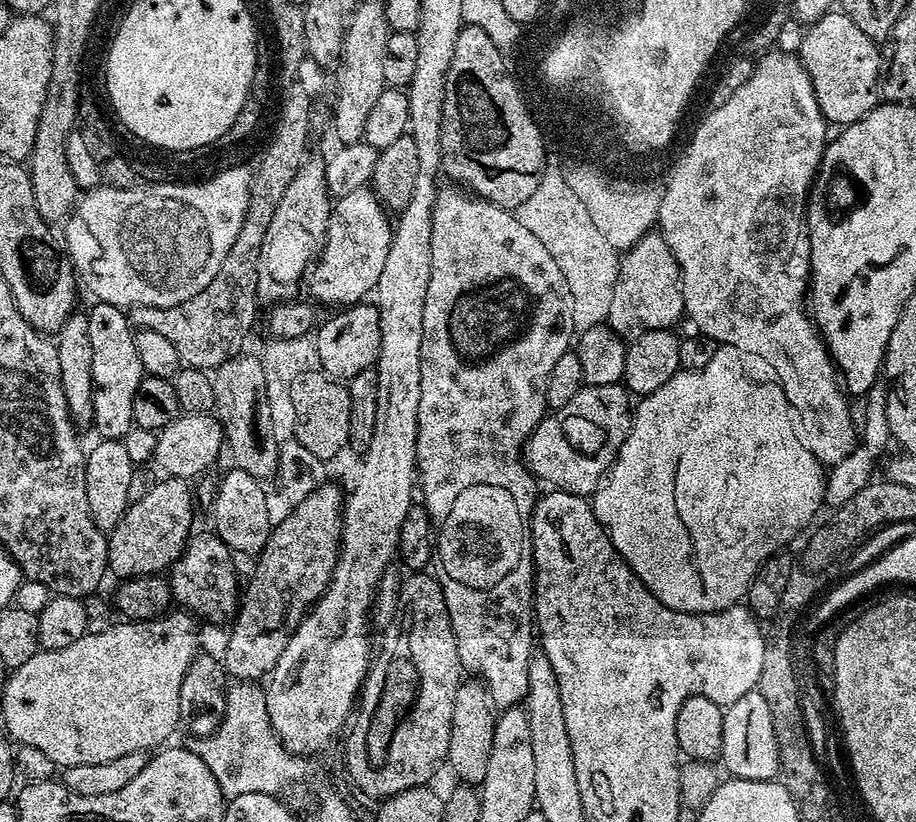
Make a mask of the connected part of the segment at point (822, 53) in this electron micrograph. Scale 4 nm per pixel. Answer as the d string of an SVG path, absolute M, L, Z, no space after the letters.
M838 11L834 16L829 16L827 20L822 20L820 24L813 28L809 33L808 38L804 43L804 58L808 63L805 69L806 74L810 78L810 82L814 86L814 98L818 100L818 106L822 110L825 120L832 126L847 126L858 122L862 117L869 112L871 108L875 108L878 103L878 93L882 88L882 56L880 60L880 52L878 49L877 41L866 38L866 34L862 34L862 30L858 30L858 26L854 26L854 22L850 22L850 18L844 15L843 12Z

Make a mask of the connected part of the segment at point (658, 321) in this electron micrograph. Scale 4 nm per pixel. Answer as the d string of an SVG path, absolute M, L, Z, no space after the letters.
M644 234L639 238L637 244L635 241L623 253L606 321L609 328L625 338L641 336L657 326L676 326L672 324L678 323L680 316L682 320L685 315L680 267L670 246L659 234Z

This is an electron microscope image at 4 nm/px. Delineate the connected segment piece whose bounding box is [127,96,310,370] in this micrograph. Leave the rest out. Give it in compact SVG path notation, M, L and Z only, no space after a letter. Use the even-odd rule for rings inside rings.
M296 96L292 104L288 104L288 116L278 120L276 133L272 136L272 141L268 144L268 149L264 152L264 157L260 160L260 165L255 165L252 178L252 202L248 206L248 213L242 222L242 230L238 230L238 238L234 238L234 246L230 246L230 254L226 254L226 262L222 262L222 270L194 298L186 298L186 302L178 302L178 306L169 308L155 308L154 306L136 305L127 313L128 323L133 329L145 328L154 330L157 334L163 334L165 338L170 338L170 342L178 350L178 358L181 365L190 368L202 368L205 370L215 370L219 364L226 362L230 357L237 355L244 344L244 339L252 332L252 323L256 320L256 283L258 282L258 254L262 250L262 238L266 238L266 230L270 226L270 218L274 218L274 210L278 210L278 202L282 202L282 194L286 194L286 186L290 186L290 178L298 174L298 166L309 155L308 149L308 120L304 117L309 101Z

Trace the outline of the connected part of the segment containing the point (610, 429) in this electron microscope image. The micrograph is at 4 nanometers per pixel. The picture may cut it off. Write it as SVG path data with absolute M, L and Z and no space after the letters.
M589 384L580 388L578 394L574 394L574 398L566 402L566 406L545 415L543 422L531 432L527 442L524 443L522 459L537 481L544 483L545 480L553 489L569 492L575 496L591 497L607 477L616 460L618 450L632 425L633 411L634 404L627 388L620 384L607 384L606 386Z

